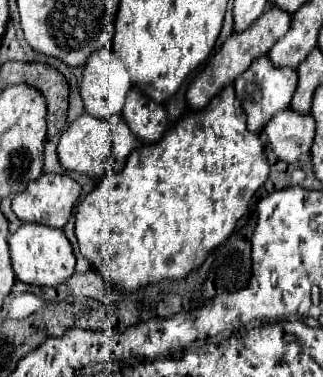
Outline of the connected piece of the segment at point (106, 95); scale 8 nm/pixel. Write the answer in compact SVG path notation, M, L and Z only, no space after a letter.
M104 47L96 53L92 53L92 57L88 59L86 67L84 67L84 75L82 75L82 83L80 83L80 93L82 93L82 101L84 101L84 111L92 117L112 117L118 115L122 111L126 93L130 91L132 83L130 83L130 75L126 71L126 67L122 65L122 61L116 57L114 47Z

